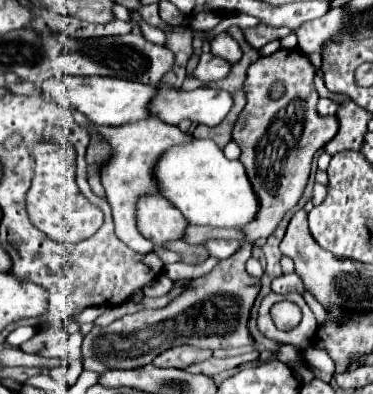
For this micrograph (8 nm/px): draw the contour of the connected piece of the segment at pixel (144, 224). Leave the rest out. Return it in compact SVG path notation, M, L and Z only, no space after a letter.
M145 195L137 203L137 217L139 217L139 231L159 249L165 247L167 241L183 239L185 229L189 225L165 197L161 195Z

